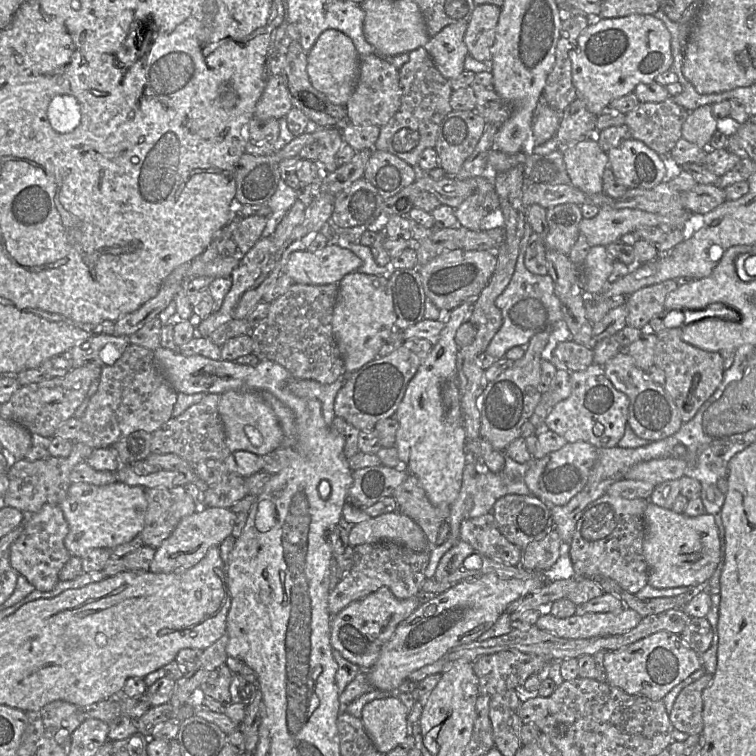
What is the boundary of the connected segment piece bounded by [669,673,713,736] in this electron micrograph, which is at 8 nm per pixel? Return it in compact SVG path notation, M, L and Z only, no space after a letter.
M706 673L687 685L675 700L669 719L675 729L690 735L703 731L703 690L711 683L713 674Z

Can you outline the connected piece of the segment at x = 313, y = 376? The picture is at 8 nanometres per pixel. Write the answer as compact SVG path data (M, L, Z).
M293 283L280 297L269 304L268 315L250 332L252 354L259 360L270 360L285 367L296 379L332 384L346 373L344 361L333 335L332 319L338 284L307 285Z

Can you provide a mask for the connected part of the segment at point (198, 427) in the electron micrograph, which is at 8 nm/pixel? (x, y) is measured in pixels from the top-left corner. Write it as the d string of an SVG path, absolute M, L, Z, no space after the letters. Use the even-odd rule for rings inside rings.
M204 394L202 400L177 417L171 417L152 433L151 453L173 453L192 465L204 459L224 461L231 453L225 443L225 430L218 412L219 394Z

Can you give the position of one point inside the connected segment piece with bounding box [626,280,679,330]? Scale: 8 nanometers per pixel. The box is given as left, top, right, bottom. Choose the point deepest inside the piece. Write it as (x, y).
(643, 305)

